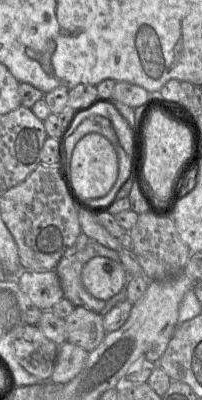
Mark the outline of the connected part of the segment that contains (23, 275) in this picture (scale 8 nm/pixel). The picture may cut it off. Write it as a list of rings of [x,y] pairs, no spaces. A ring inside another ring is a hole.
[[[21,270],[17,275],[17,281],[31,303],[42,311],[51,310],[64,297],[55,270],[44,272]]]

